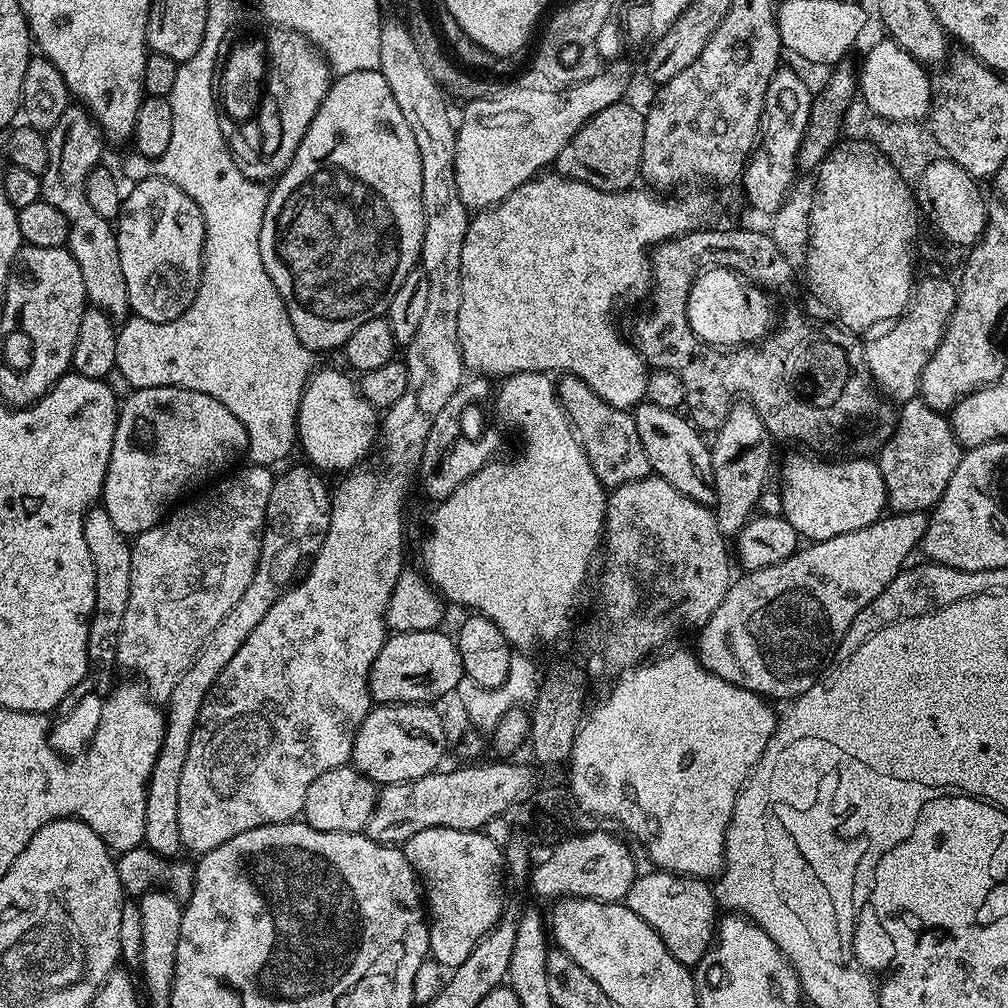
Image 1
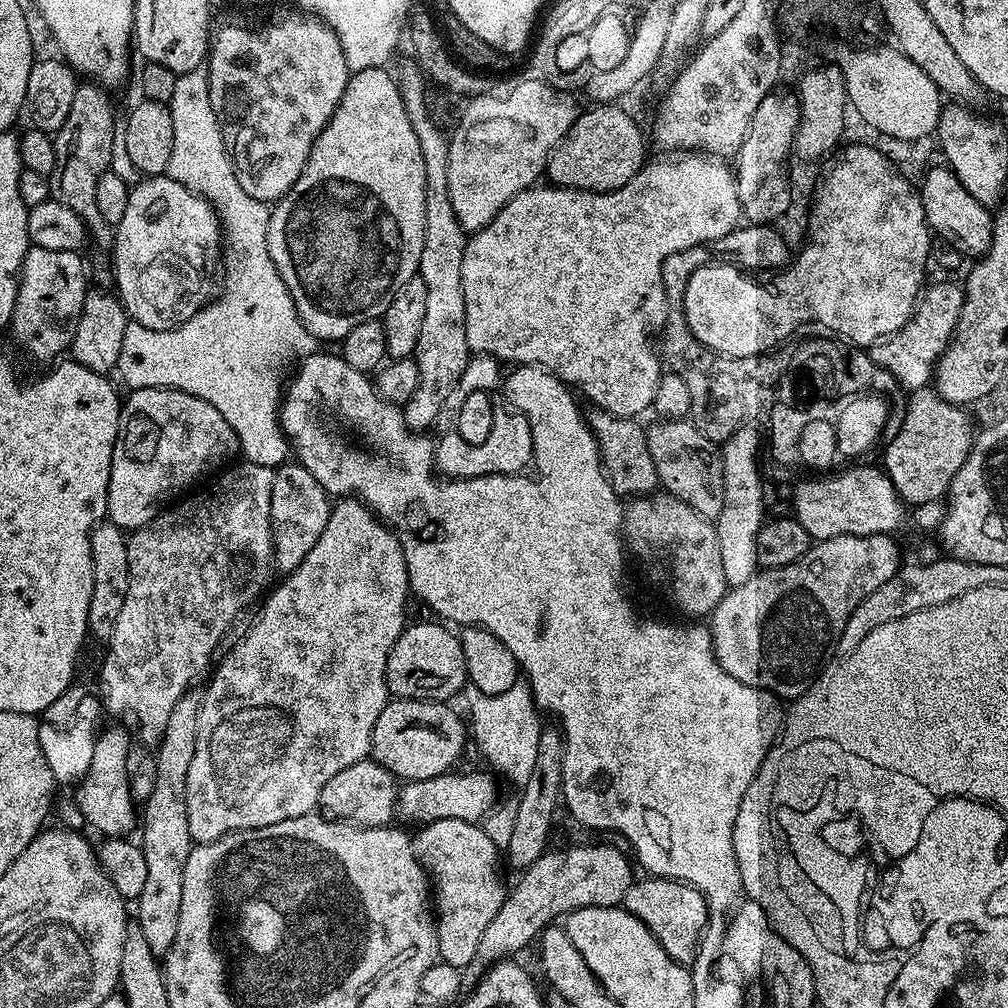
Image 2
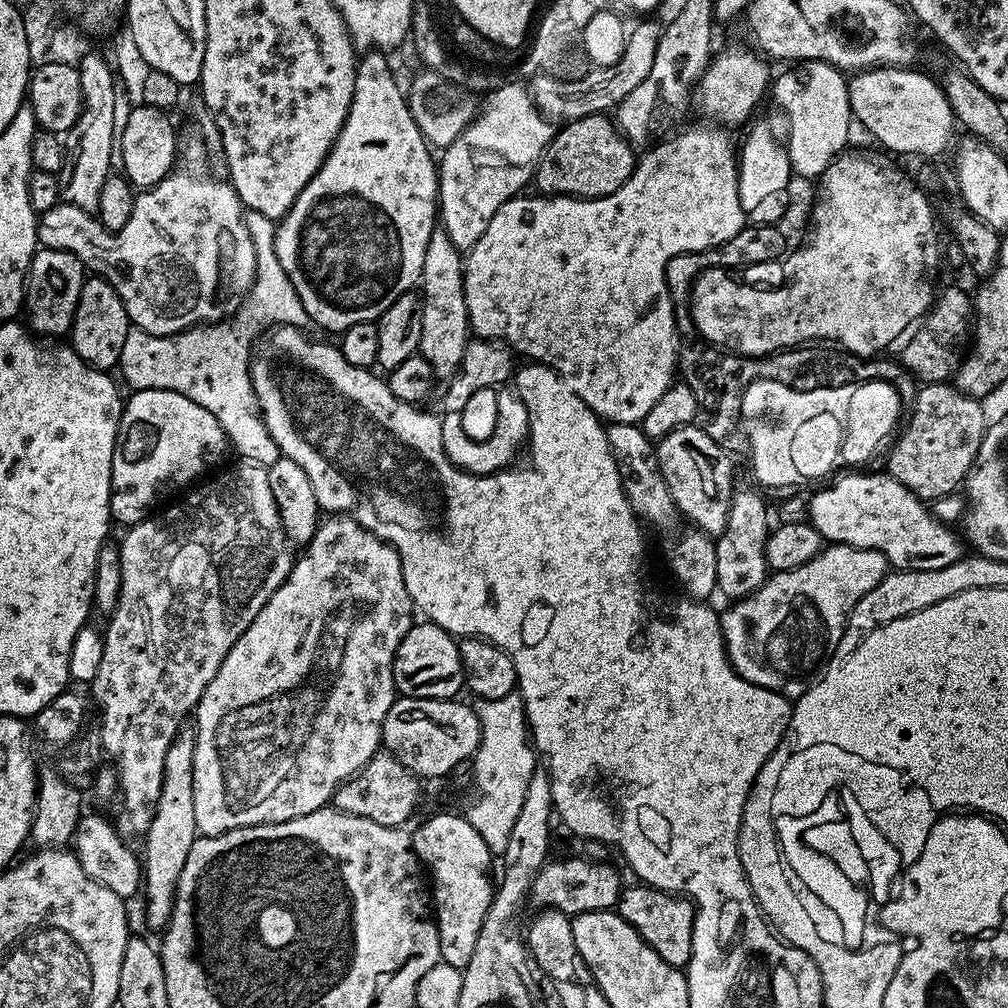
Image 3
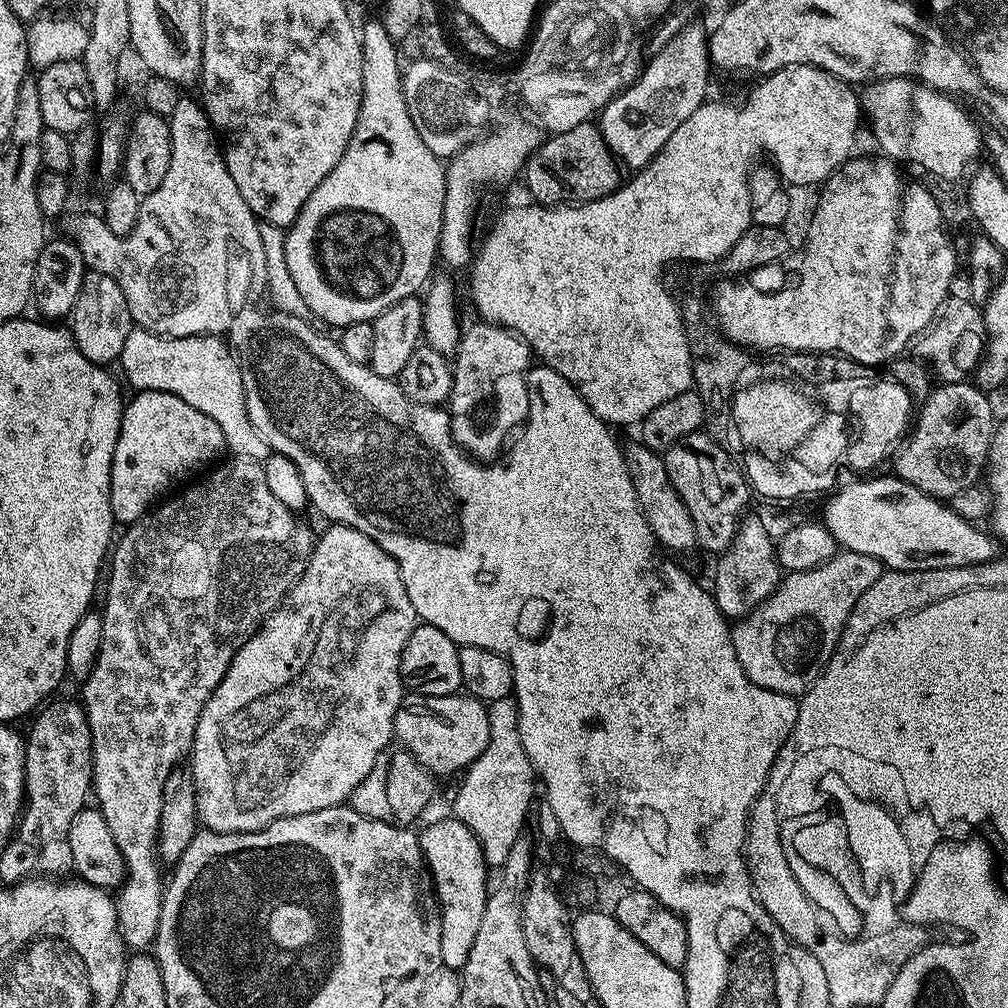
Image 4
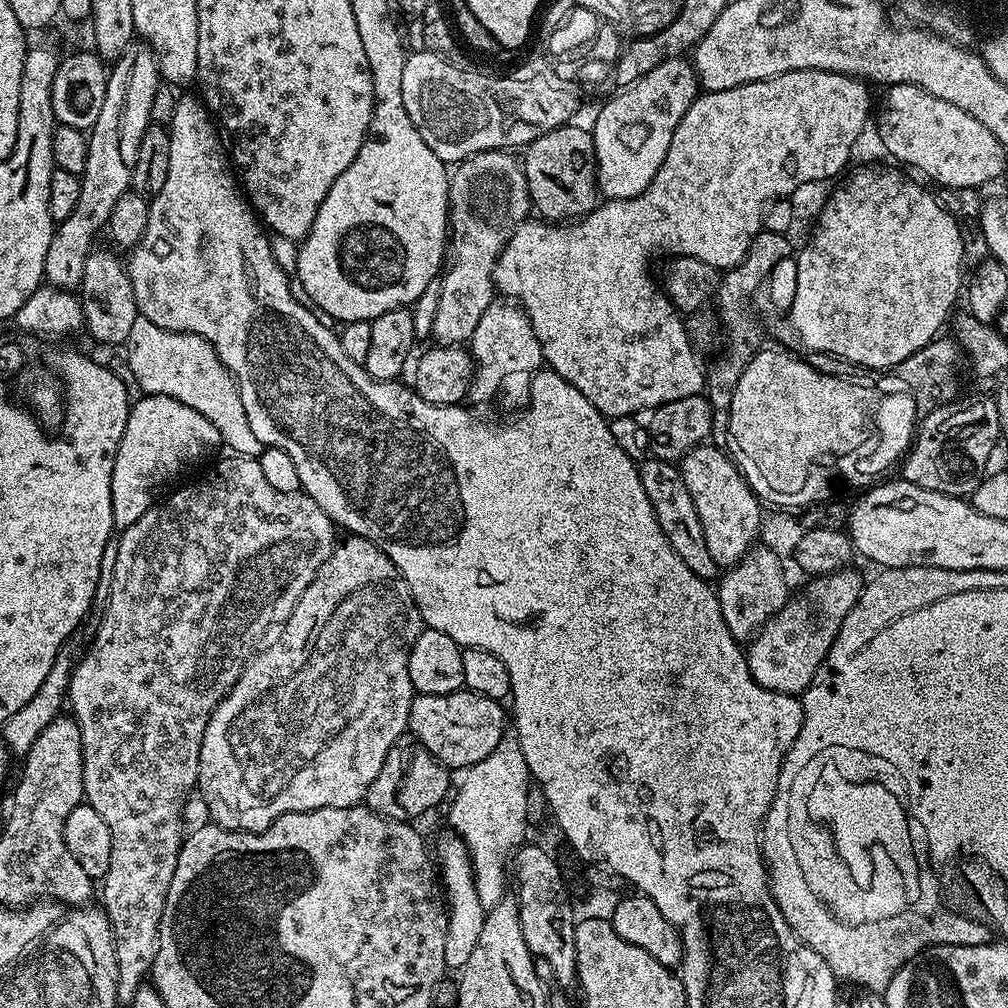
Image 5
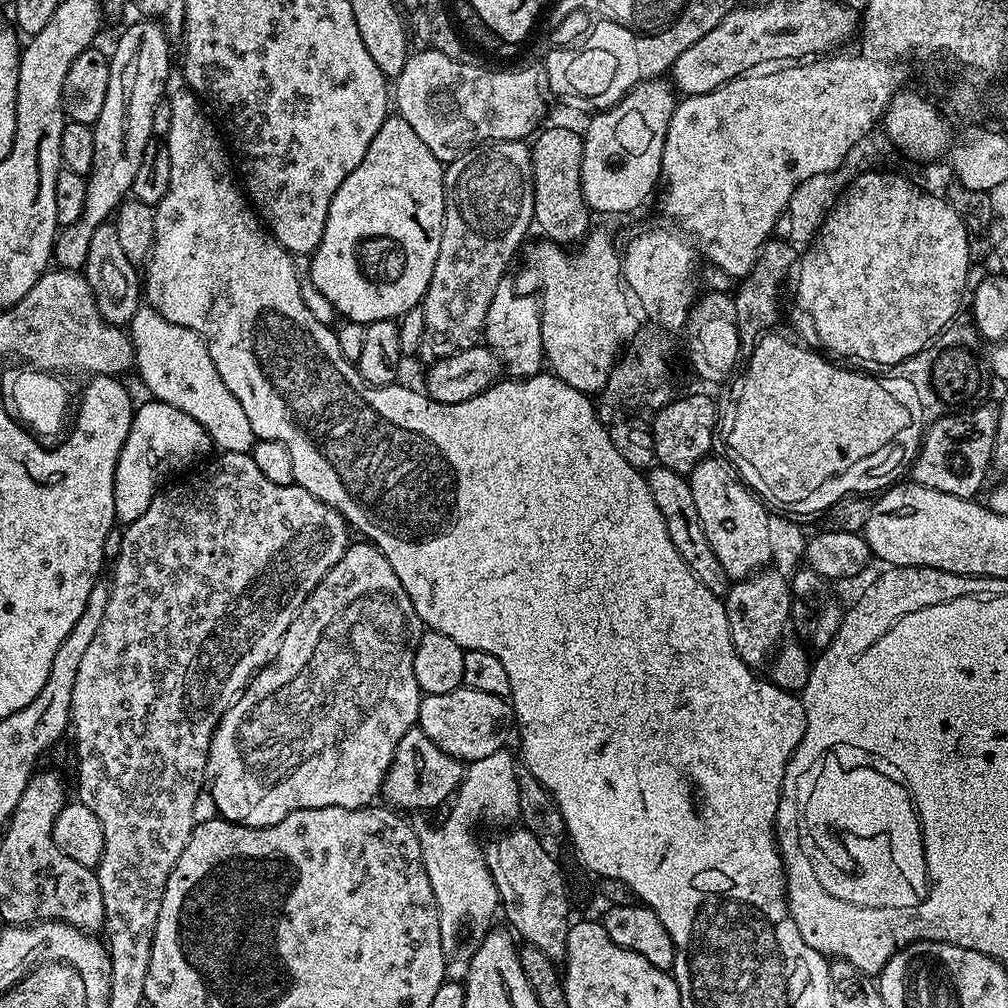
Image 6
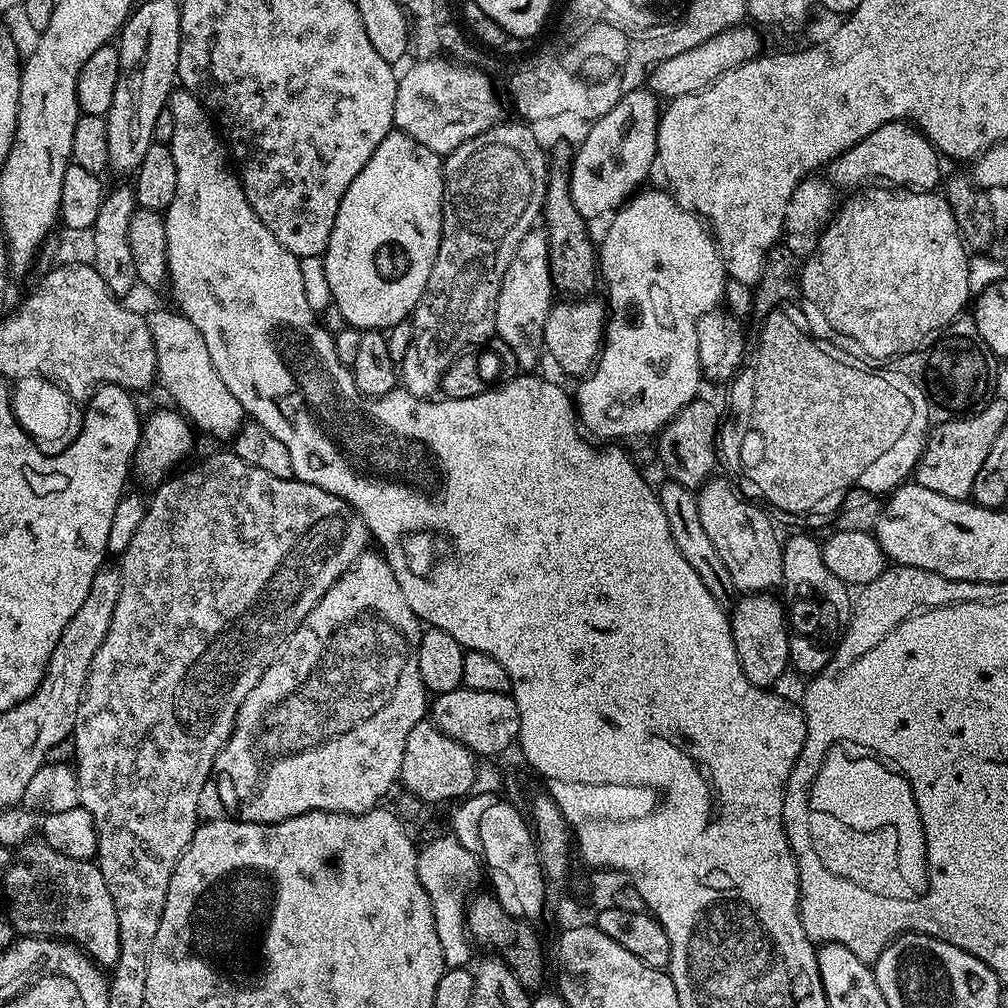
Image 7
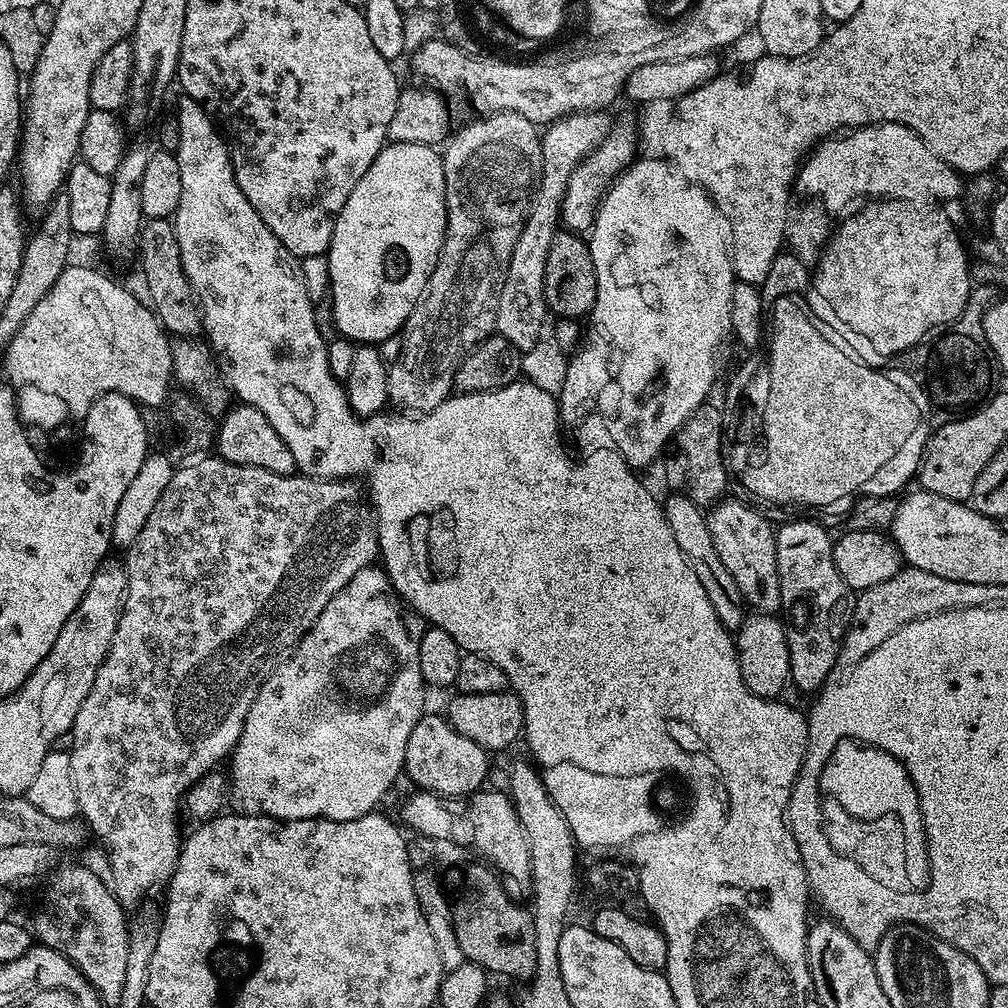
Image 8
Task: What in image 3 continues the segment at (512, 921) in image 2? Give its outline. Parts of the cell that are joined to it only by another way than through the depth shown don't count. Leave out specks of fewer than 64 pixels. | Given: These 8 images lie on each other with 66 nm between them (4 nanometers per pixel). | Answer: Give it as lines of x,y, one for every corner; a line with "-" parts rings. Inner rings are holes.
554,860
545,863
532,883
530,900
537,904
537,909
553,908
565,912
570,918
581,916
584,912
615,909
622,883
619,874
610,865
595,864
592,860

